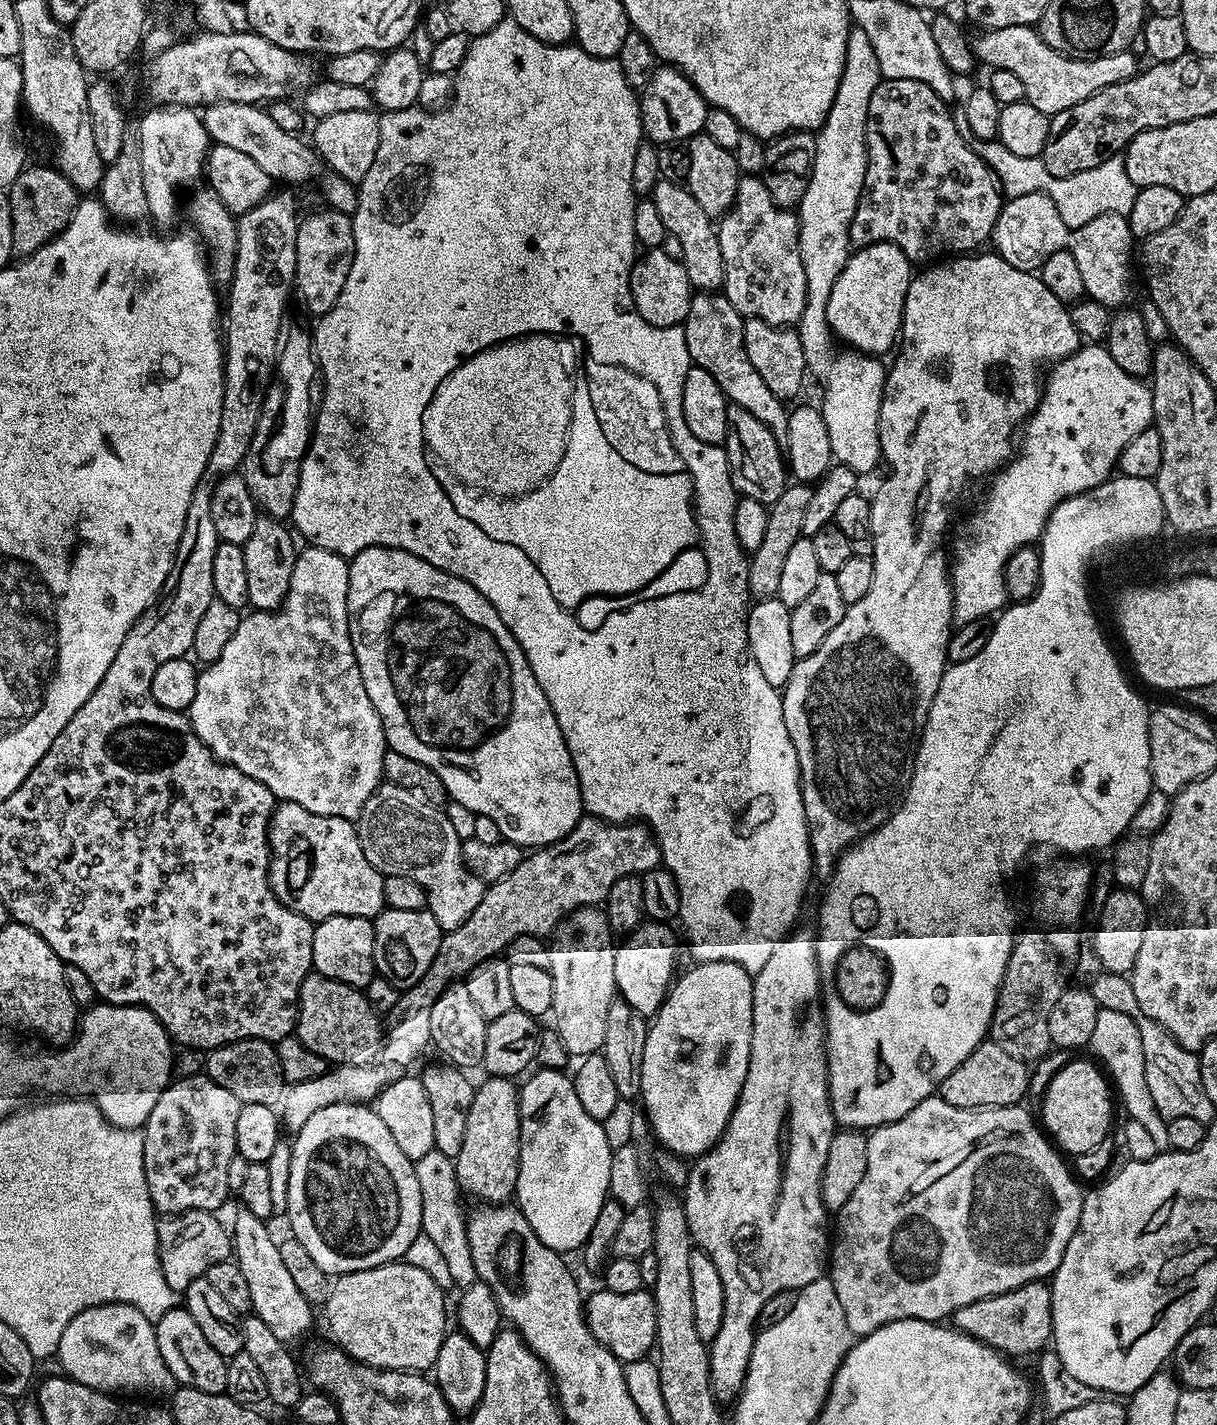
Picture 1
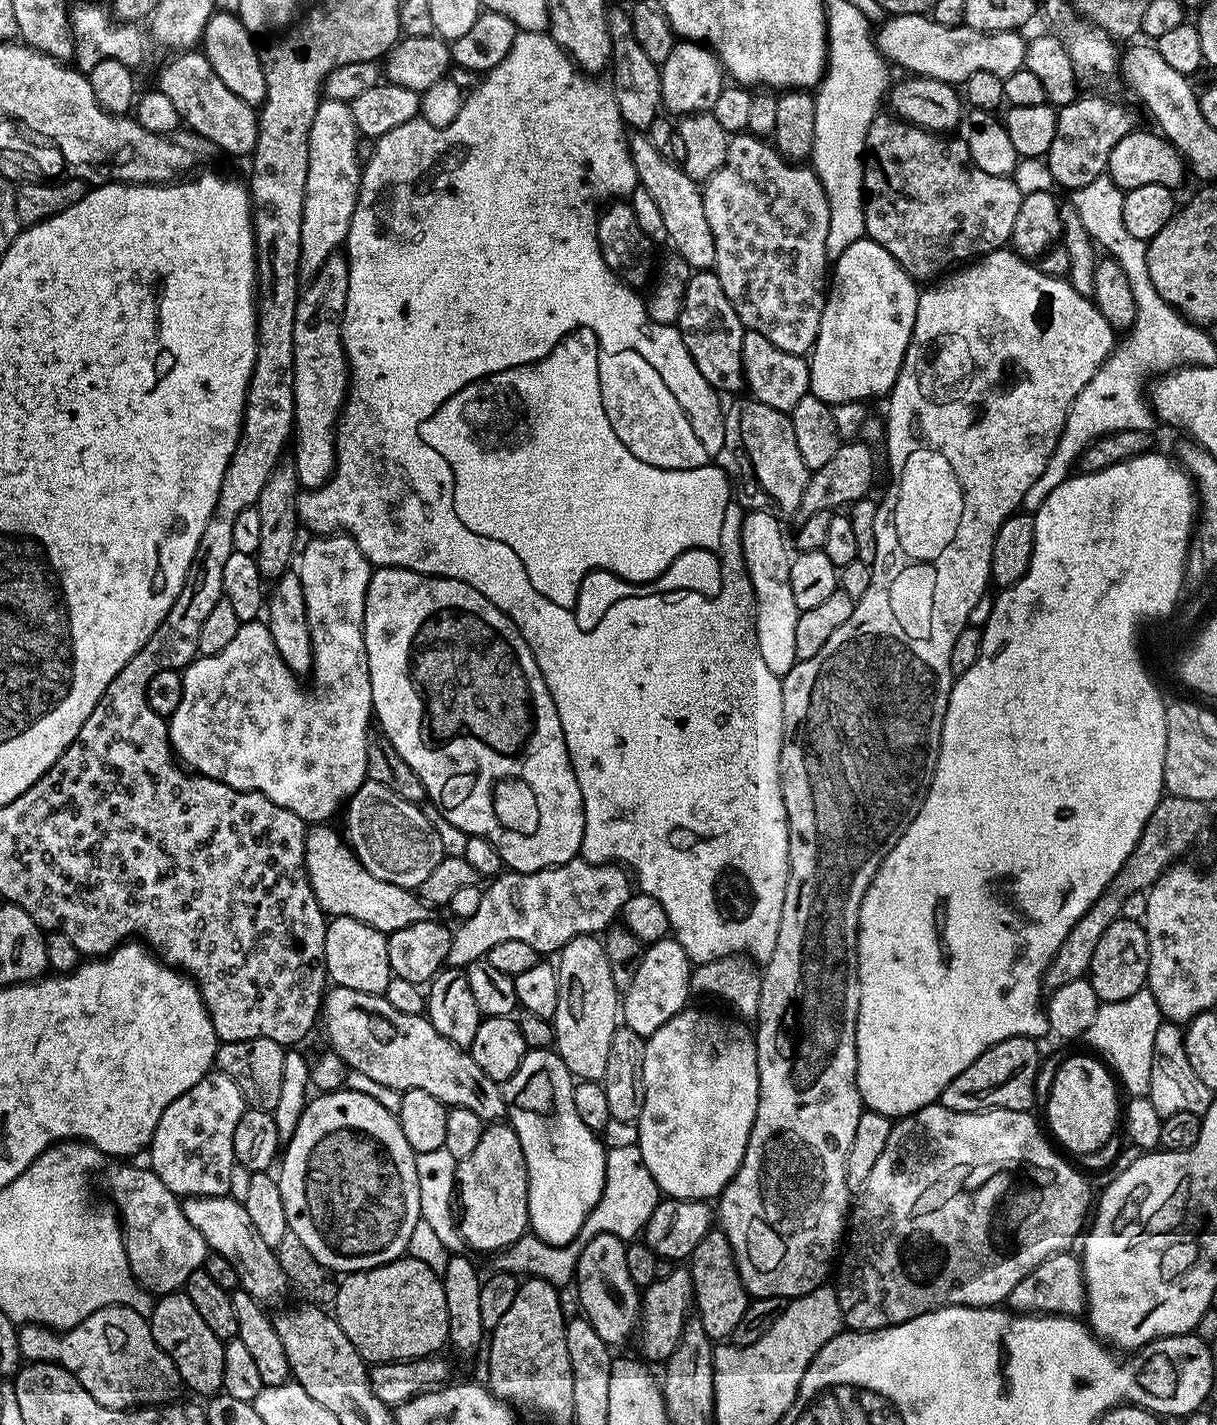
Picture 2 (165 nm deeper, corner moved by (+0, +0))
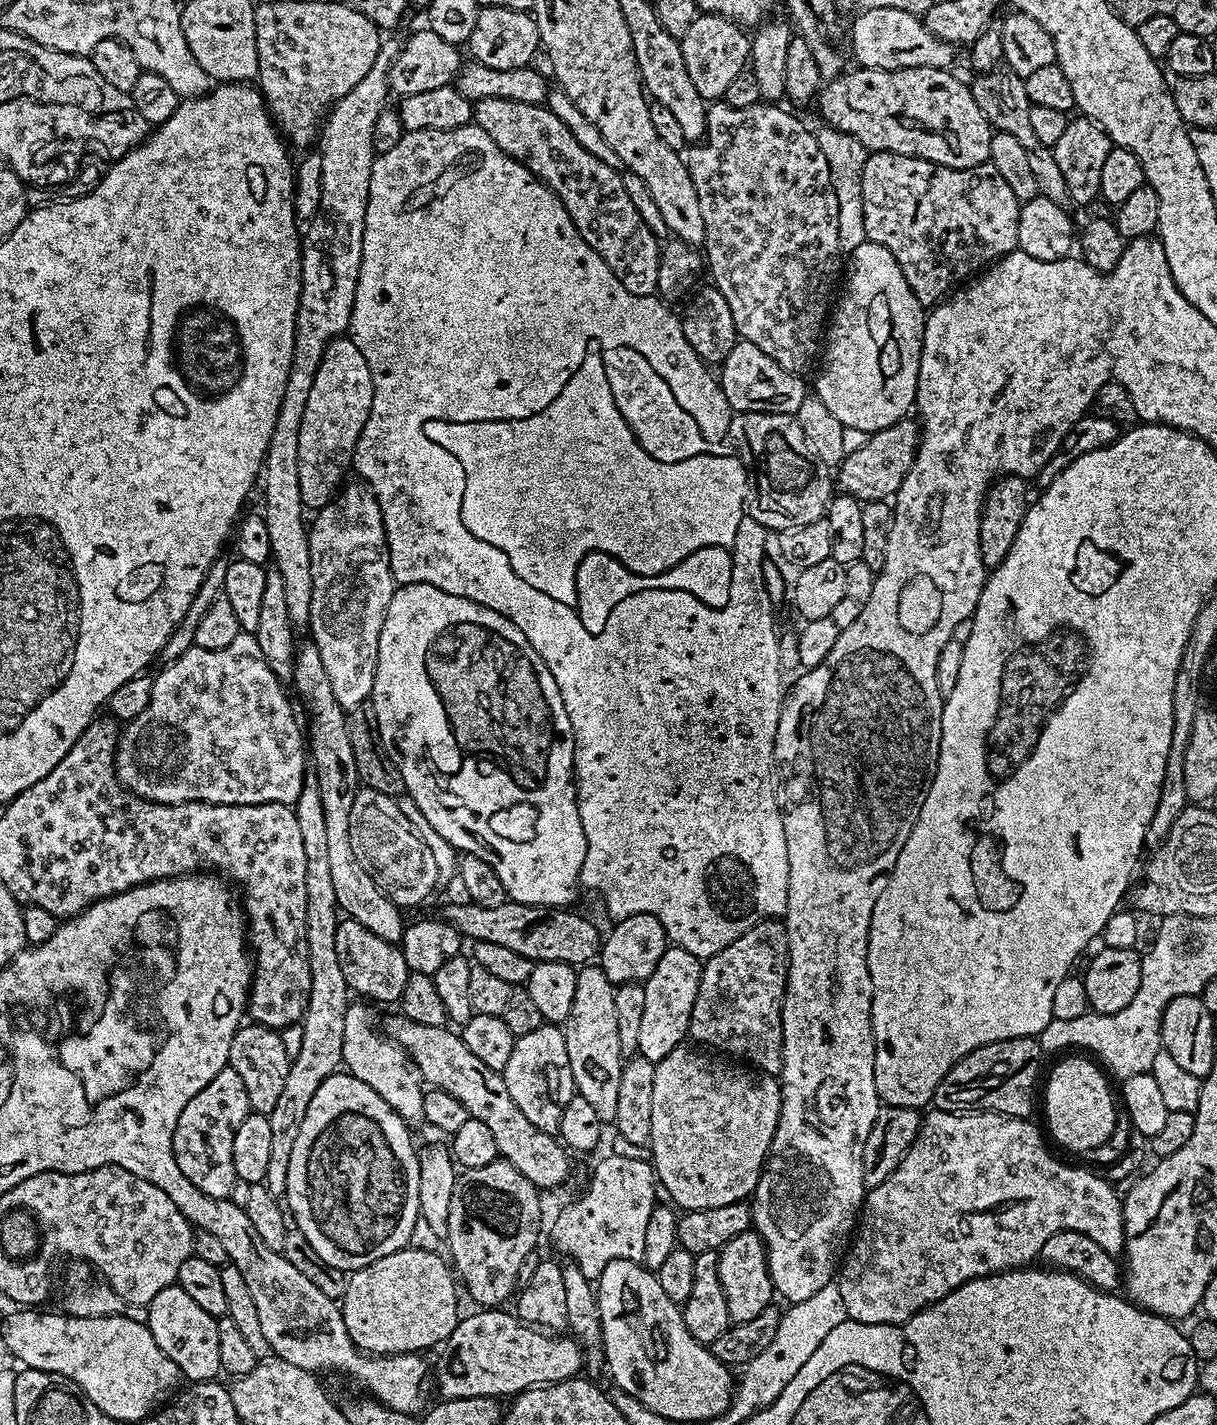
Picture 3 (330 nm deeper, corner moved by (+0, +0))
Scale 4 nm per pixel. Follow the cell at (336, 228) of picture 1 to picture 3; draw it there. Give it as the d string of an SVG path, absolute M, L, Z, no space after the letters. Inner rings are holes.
M337 336L327 346L322 354L322 362L318 362L318 370L314 374L314 382L310 385L310 394L306 397L306 410L302 414L302 426L298 429L298 486L302 490L302 502L305 509L319 510L325 508L340 491L345 483L344 475L350 472L352 468L352 456L356 453L356 443L362 434L362 426L366 426L366 418L370 418L370 406L374 402L374 378L370 374L370 366L366 362L366 358L362 358L362 350L358 350L358 346L354 346L354 342L347 336Z

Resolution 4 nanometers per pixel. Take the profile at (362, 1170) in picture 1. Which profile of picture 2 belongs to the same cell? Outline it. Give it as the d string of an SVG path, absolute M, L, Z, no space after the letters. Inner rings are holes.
M341 1090L317 1095L309 1099L298 1130L286 1141L279 1168L288 1230L298 1234L302 1246L306 1246L322 1266L336 1274L365 1272L367 1268L399 1260L407 1253L410 1234L421 1220L418 1174L416 1153L410 1142L406 1142L406 1134L402 1134L397 1113L386 1110L386 1106L366 1094Z

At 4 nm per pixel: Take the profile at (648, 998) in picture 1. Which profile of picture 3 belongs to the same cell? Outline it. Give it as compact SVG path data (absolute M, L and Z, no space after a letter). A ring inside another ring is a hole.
M670 946L658 958L654 974L643 981L646 1002L642 1013L642 1027L638 1033L639 1055L653 1062L670 1054L670 1050L681 1047L688 1036L690 1014L694 1010L694 998L698 998L698 982L702 967L701 957L690 954L690 950Z

